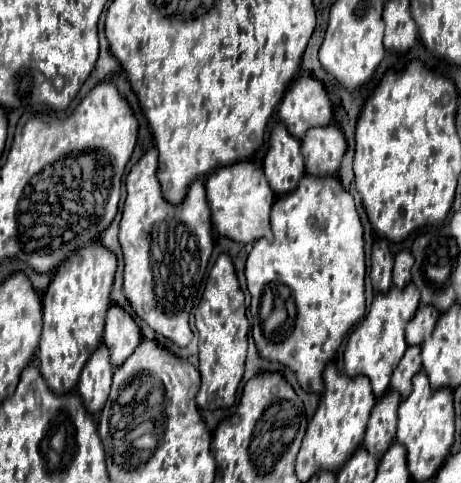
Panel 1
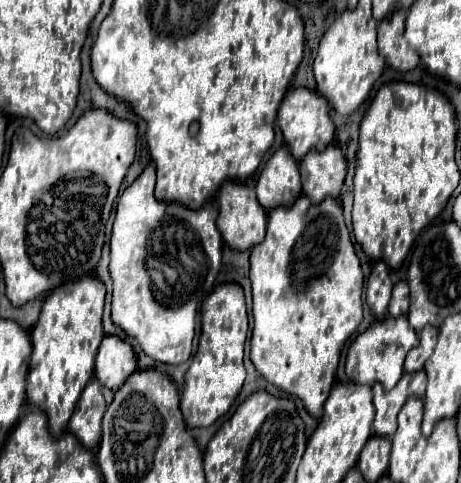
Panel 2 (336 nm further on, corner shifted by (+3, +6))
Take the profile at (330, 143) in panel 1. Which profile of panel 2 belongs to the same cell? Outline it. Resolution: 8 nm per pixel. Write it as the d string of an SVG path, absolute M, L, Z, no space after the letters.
M331 143L325 151L307 153L299 163L303 195L313 203L321 203L325 197L339 197L345 181L347 163L339 145Z

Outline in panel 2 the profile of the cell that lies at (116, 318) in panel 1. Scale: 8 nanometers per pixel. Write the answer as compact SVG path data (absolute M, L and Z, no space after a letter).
M103 337L97 359L95 359L95 377L101 387L117 391L131 373L137 371L137 357L129 343L119 337Z

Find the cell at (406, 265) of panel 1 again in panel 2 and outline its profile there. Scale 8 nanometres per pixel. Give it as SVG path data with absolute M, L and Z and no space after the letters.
M399 281L393 287L393 297L389 303L389 317L401 317L409 313L409 285L407 281Z

